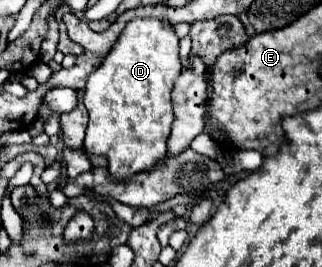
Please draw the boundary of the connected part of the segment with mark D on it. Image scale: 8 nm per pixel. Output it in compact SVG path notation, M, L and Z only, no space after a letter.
M132 19L118 43L102 61L102 67L90 75L84 93L84 105L90 113L84 149L88 155L100 155L108 159L108 175L112 179L130 179L140 171L152 171L166 155L166 139L170 135L172 113L172 89L180 75L178 37L166 19Z

